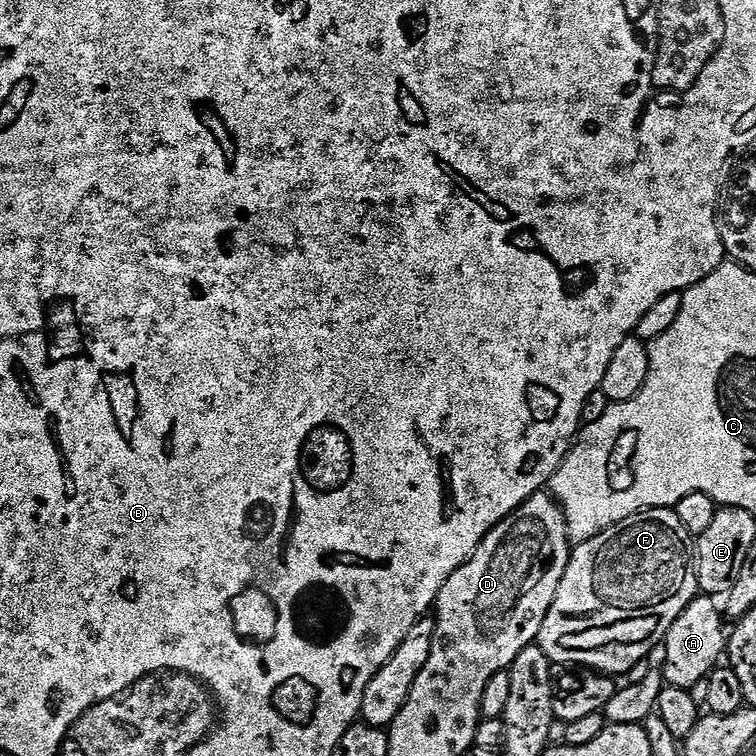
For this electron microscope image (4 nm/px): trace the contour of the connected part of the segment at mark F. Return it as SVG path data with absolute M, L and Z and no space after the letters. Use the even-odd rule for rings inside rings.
M647 508L571 549L566 574L562 574L554 602L542 622L538 643L553 665L581 664L578 665L581 669L620 678L663 645L678 614L682 614L697 595L694 537L678 522L675 510Z

